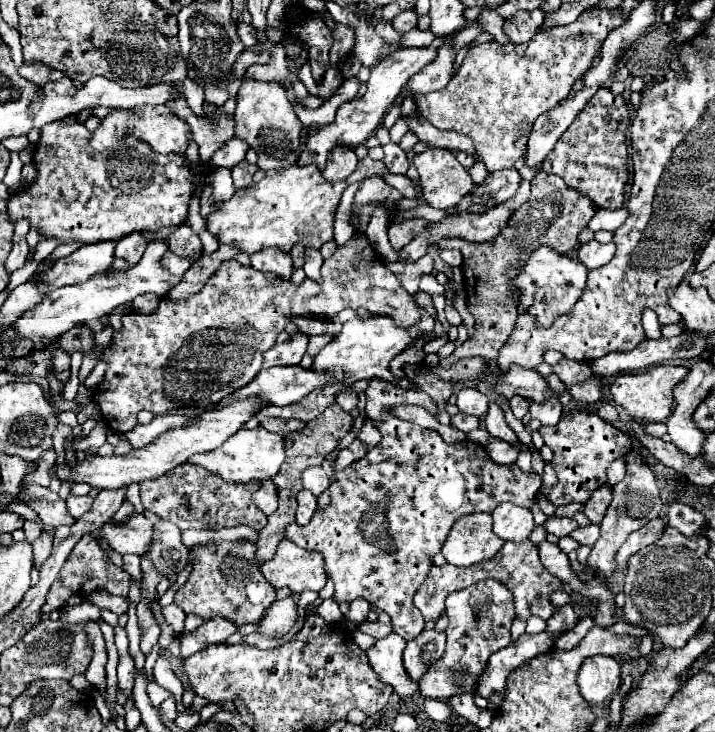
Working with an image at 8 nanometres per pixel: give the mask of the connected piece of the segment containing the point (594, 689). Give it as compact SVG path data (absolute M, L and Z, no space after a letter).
M612 656L586 658L578 672L578 686L588 704L602 704L620 688L620 664Z

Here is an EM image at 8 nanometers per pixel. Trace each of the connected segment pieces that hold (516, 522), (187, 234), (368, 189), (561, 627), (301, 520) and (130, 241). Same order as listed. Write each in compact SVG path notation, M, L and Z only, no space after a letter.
M512 502L498 504L498 508L494 508L492 512L492 518L494 518L494 534L502 540L522 542L534 530L532 512Z
M188 224L178 226L164 242L178 256L192 256L202 250L202 242L200 242L198 234L194 234Z
M372 176L372 178L366 178L360 186L360 190L356 192L356 198L354 198L354 206L362 206L362 204L378 204L382 206L384 210L388 212L394 212L394 204L396 200L400 198L400 192L394 190L392 186L388 186L382 178L378 176Z
M568 602L562 608L558 608L558 612L550 620L546 620L546 624L548 624L546 630L550 634L560 634L560 632L572 630L576 626L576 612L572 608L572 602Z
M300 490L298 508L296 508L296 524L304 526L306 522L310 522L314 510L316 510L316 496L310 490Z
M132 232L130 236L124 236L122 240L116 242L114 258L126 258L134 266L140 262L144 250L146 250L146 238L140 232Z

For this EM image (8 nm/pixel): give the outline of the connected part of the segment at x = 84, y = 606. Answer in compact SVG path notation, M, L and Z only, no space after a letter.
M82 602L70 610L66 610L62 614L64 622L86 622L86 620L102 620L100 616L100 608L90 604L90 602Z

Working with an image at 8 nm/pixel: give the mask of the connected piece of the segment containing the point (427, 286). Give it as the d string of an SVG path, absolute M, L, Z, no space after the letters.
M432 274L422 276L419 289L430 295L444 294L444 285L440 284Z

